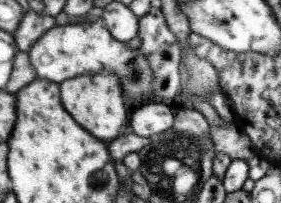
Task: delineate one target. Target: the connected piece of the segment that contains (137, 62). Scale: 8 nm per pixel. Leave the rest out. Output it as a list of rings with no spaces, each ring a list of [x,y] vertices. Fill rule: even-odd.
[[[99,19],[87,24],[53,26],[39,36],[26,53],[35,70],[35,79],[48,79],[59,84],[81,75],[113,73],[119,77],[123,96],[131,101],[152,101],[152,72],[147,59],[139,53],[139,48],[129,50],[127,44],[113,38]]]

